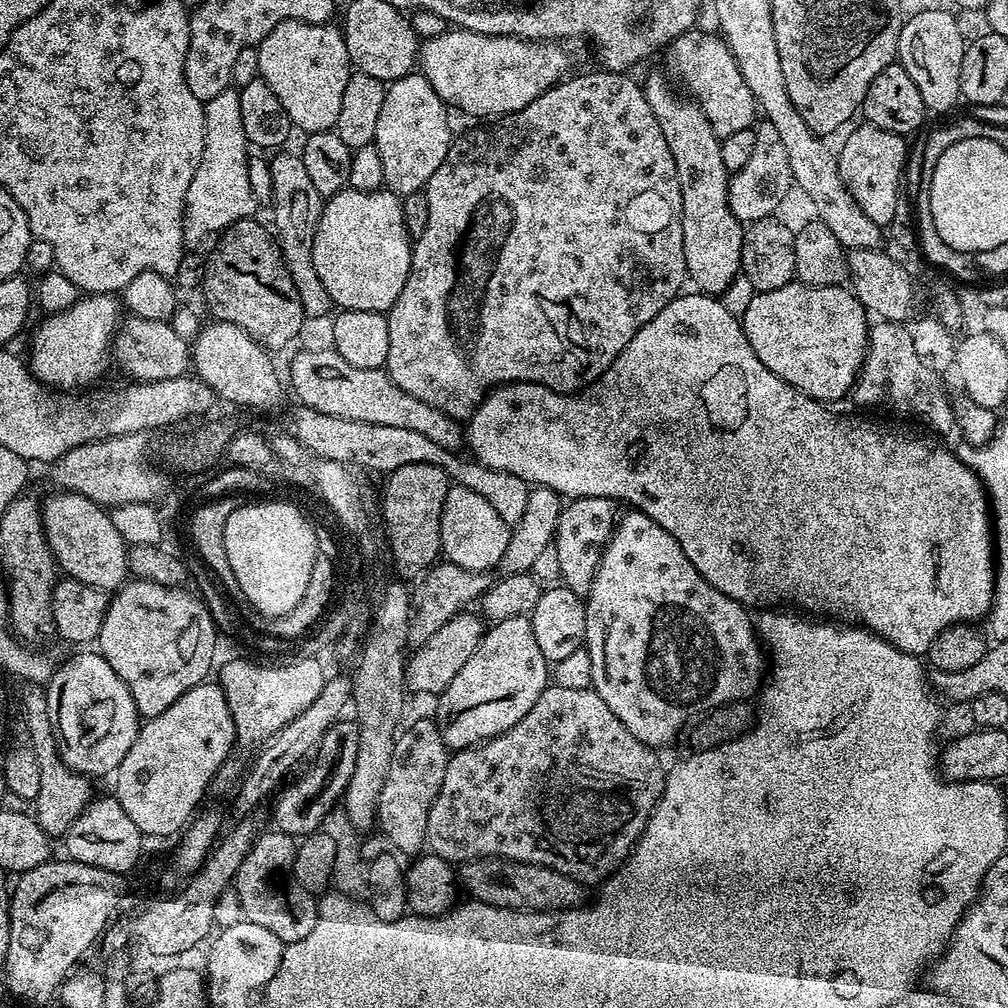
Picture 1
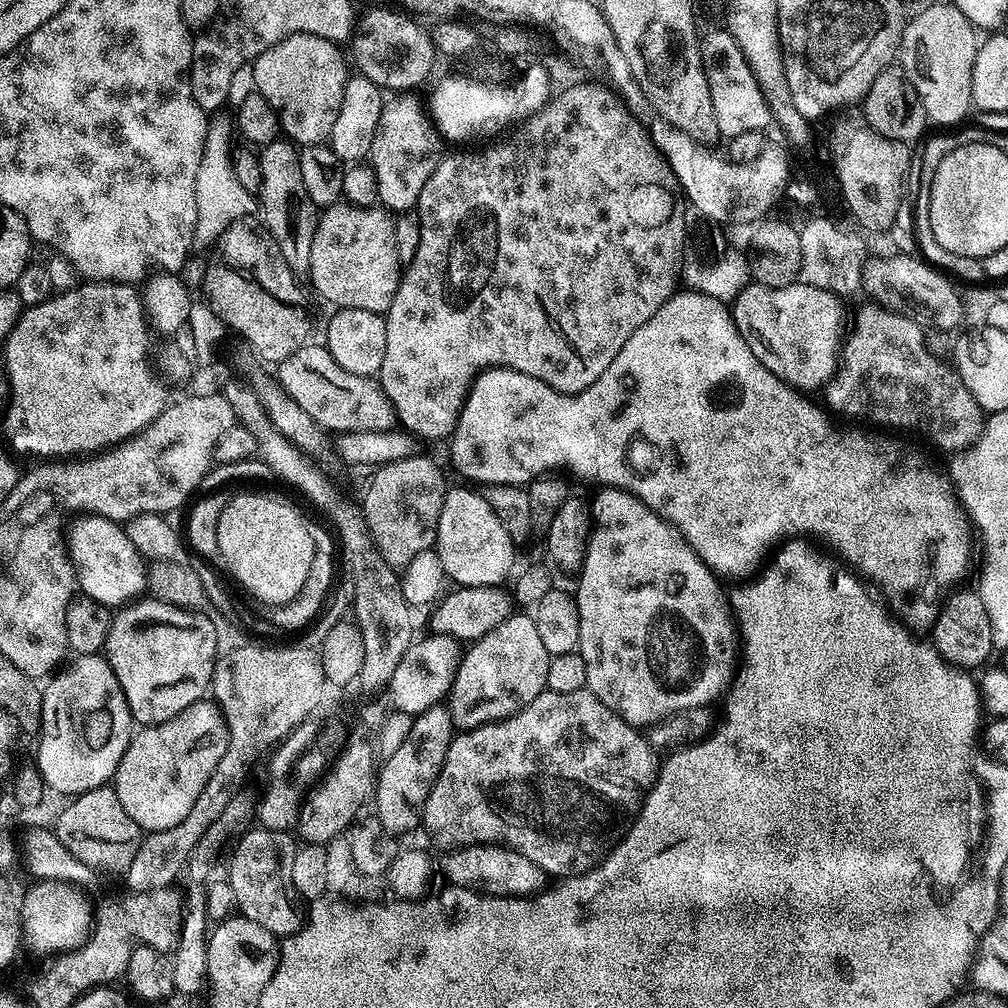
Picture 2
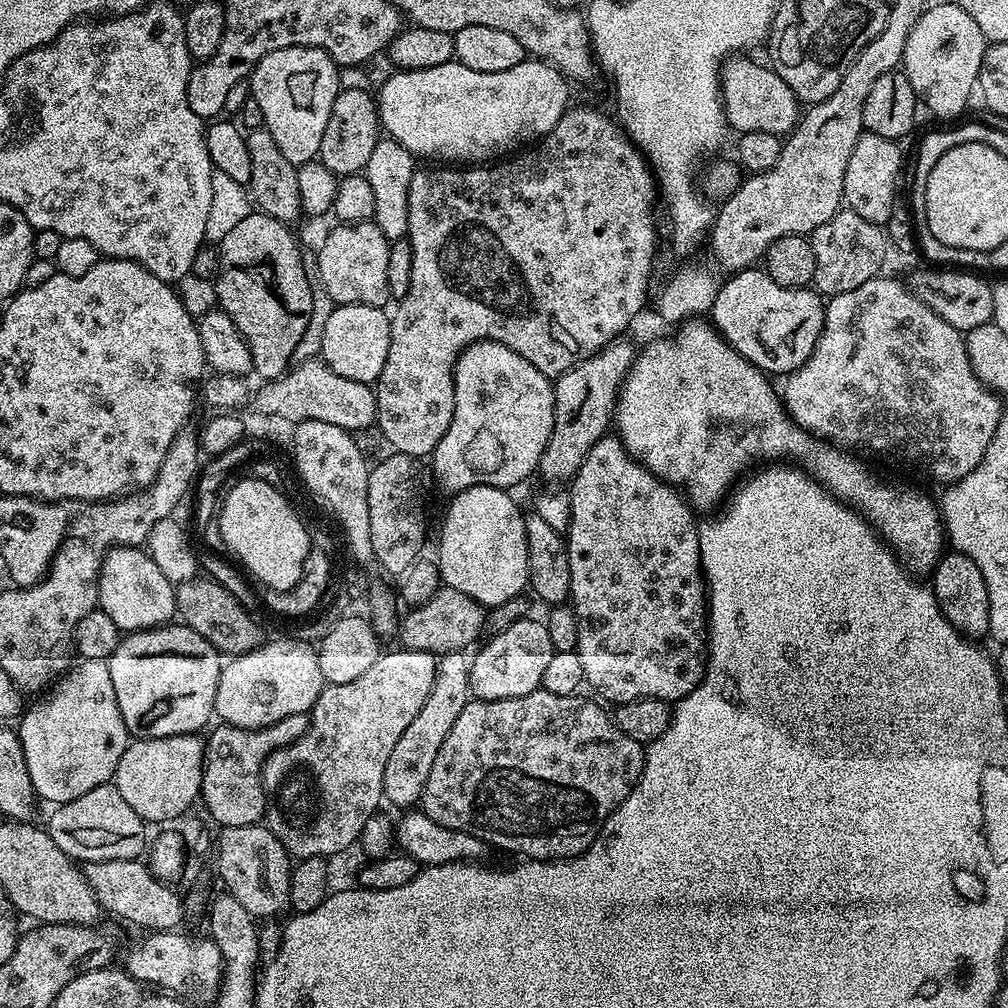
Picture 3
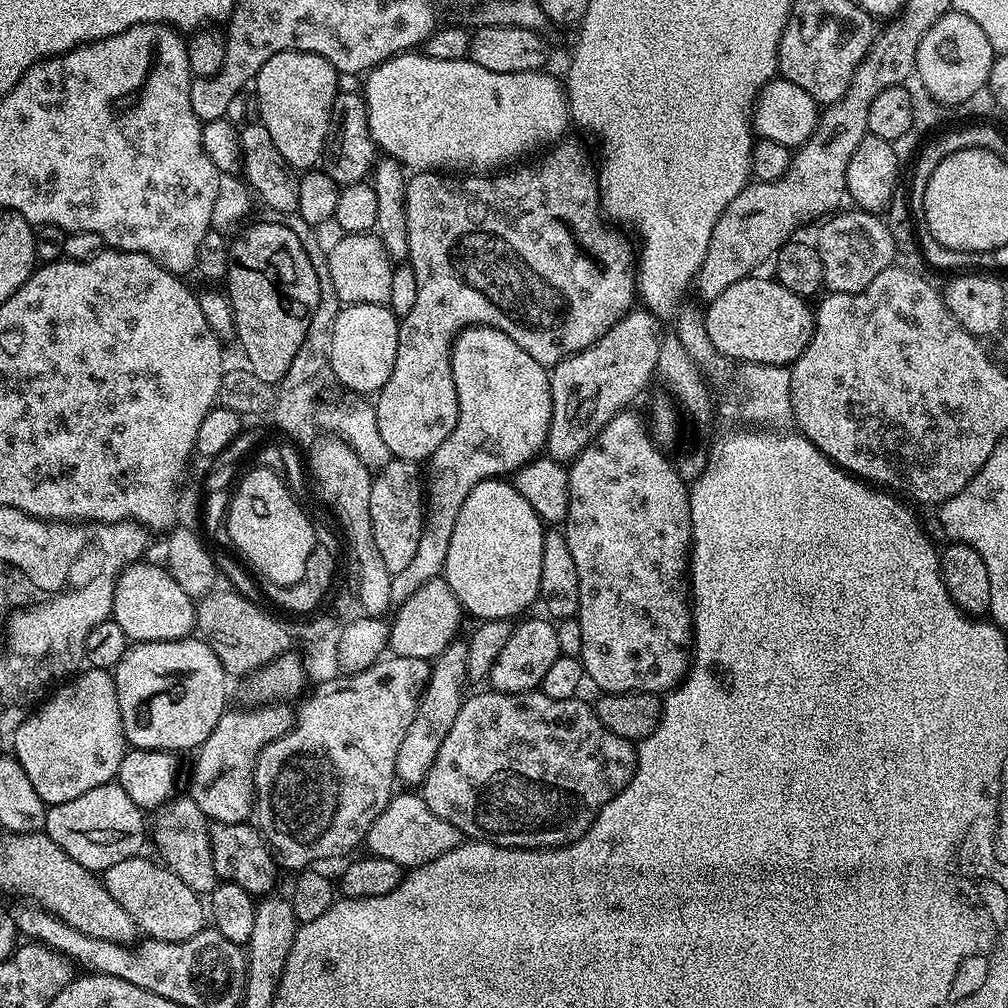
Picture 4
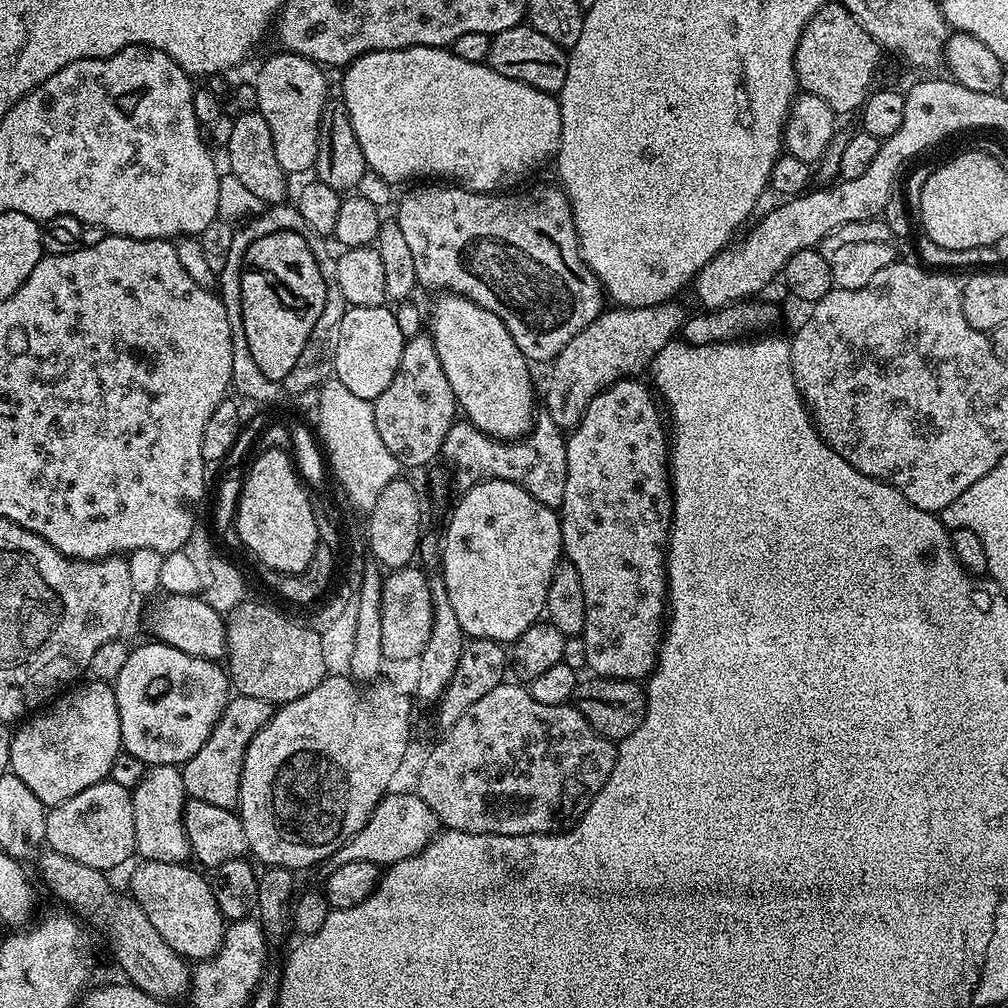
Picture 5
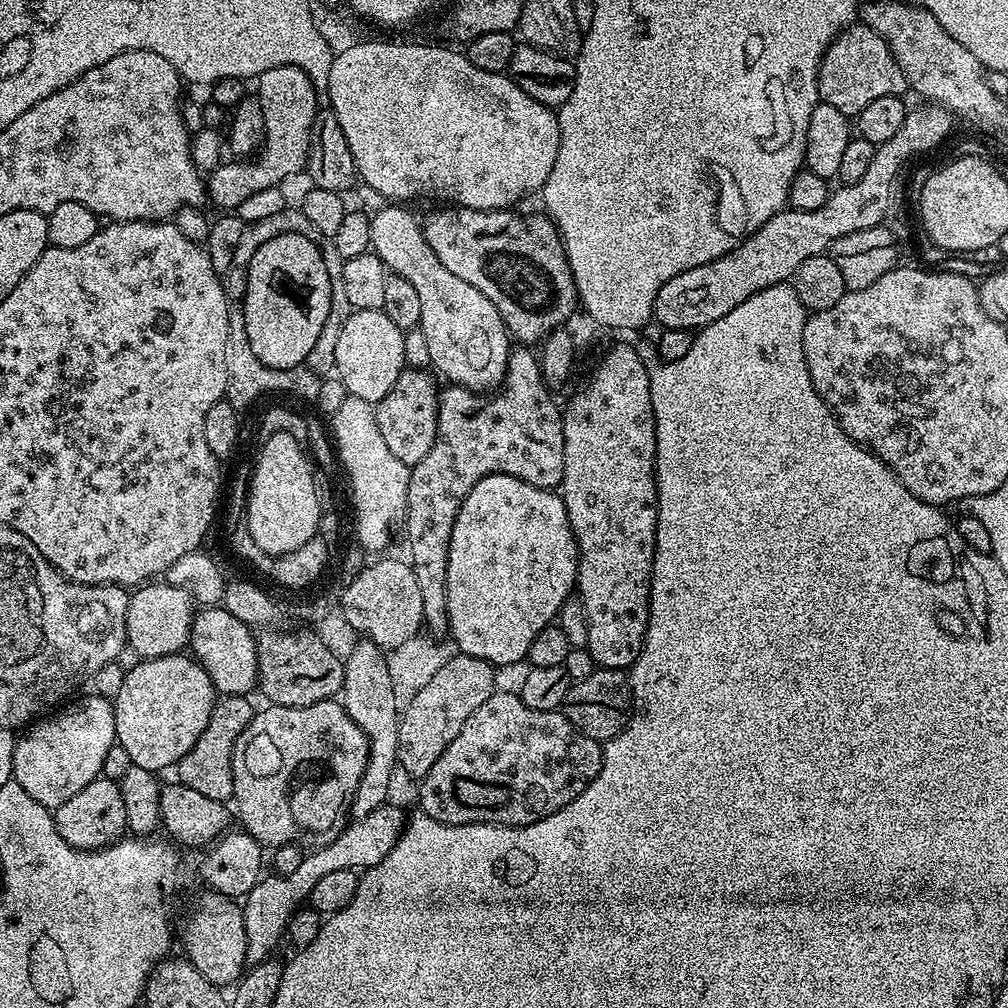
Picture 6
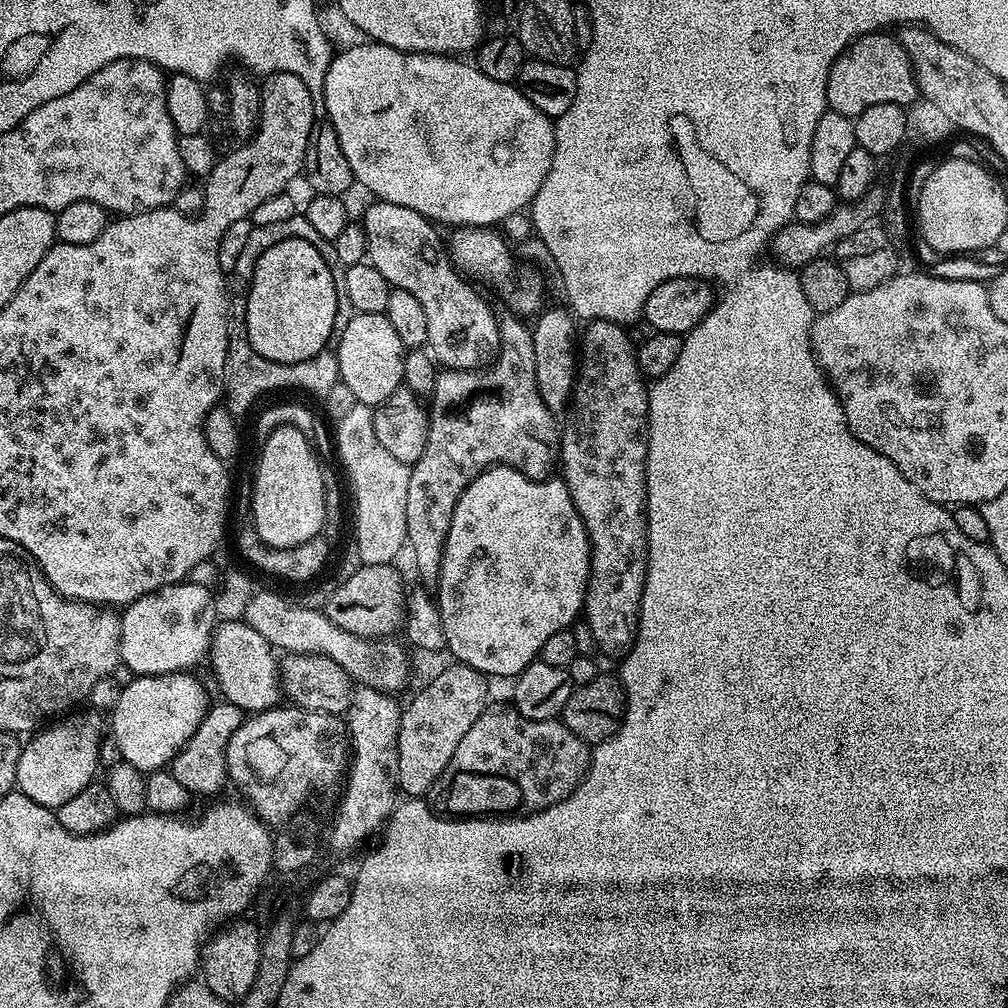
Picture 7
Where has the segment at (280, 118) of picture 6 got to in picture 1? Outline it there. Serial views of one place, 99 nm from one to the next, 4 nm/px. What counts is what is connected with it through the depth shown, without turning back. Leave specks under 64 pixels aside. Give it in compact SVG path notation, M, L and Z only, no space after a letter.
M283 20L258 46L259 79L274 90L293 129L301 128L304 134L335 129L338 110L342 110L342 93L354 73L343 31L334 25Z

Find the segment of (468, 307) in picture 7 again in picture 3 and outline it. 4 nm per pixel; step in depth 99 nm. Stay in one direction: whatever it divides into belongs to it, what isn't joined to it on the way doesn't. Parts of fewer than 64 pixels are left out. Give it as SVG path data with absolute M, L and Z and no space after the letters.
M480 340L476 344L471 344L466 348L463 354L458 358L456 363L456 377L454 378L454 418L450 422L450 426L446 430L446 434L442 434L442 438L438 442L438 446L432 451L430 463L432 463L432 472L440 479L442 487L448 491L448 494L455 494L466 490L470 486L494 486L505 490L515 489L515 484L520 484L527 478L531 472L535 473L540 466L540 459L546 450L546 442L552 433L554 426L554 402L556 401L556 390L553 381L546 375L542 374L542 370L538 370L535 366L530 366L530 362L526 362L526 358L522 358L522 354L514 354L514 350L510 350L510 346L502 346L502 342L494 342L493 340Z

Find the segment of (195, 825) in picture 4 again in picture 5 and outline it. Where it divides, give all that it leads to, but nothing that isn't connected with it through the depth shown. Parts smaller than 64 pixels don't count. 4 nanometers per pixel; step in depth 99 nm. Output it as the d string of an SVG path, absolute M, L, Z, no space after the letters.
M154 764L131 789L134 806L135 855L141 861L157 860L182 864L189 859L190 849L184 829L184 773L175 764Z

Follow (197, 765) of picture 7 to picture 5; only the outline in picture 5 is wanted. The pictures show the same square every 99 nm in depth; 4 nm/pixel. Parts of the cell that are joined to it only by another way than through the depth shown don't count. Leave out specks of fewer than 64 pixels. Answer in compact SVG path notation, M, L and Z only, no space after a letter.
M233 695L218 718L210 738L202 742L202 750L198 750L198 754L194 754L194 758L190 758L182 766L185 793L194 800L235 809L240 803L242 766L246 758L246 750L254 734L258 734L258 730L262 730L262 726L270 722L273 711L274 705L262 698Z

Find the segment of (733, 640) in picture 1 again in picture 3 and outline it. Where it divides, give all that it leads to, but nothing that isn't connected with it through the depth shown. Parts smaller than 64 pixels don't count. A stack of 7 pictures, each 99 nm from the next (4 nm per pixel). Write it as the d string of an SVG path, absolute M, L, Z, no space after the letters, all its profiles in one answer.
M612 434L604 435L590 450L590 454L586 454L586 462L582 462L582 466L570 481L568 501L570 502L570 518L568 519L566 543L570 562L570 586L572 587L570 607L576 613L578 622L576 653L578 658L582 658L582 670L587 687L589 689L592 687L597 692L595 695L601 701L612 706L629 704L635 700L675 702L682 699L702 682L708 655L708 597L704 574L700 570L700 529L698 520L692 517L694 515L692 506L675 487L665 484L654 473L632 459L619 439Z

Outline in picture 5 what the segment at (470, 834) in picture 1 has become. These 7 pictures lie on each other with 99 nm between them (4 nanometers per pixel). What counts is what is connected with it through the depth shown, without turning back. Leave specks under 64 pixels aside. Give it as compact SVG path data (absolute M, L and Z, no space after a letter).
M505 682L494 686L490 694L478 698L478 702L474 702L474 706L470 706L470 710L466 710L466 714L462 714L462 718L458 718L458 722L454 722L454 726L447 729L443 733L444 737L429 750L428 757L420 768L420 777L416 780L414 791L422 798L422 802L426 802L426 806L430 806L430 810L434 810L434 814L445 829L470 834L506 834L507 836L559 832L565 826L571 825L588 807L588 803L596 797L598 790L606 786L616 765L617 745L607 740L605 736L599 736L590 726L590 722L586 722L586 718L582 718L582 714L571 703L546 706L546 702L538 702L538 698L531 696L527 687L523 683L520 684Z

